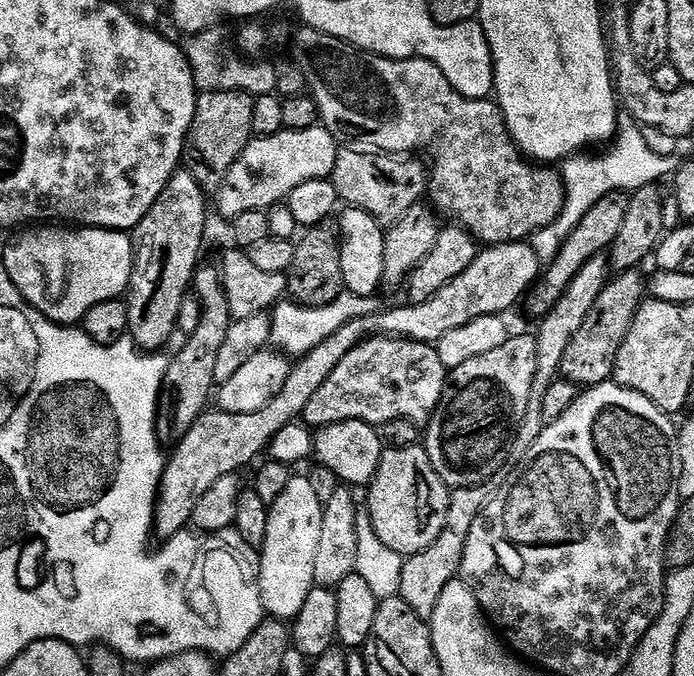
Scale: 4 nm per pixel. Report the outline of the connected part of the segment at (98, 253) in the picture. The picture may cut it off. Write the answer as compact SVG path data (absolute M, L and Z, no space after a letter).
M44 226L41 232L32 232L36 230L28 230L25 236L20 236L8 249L5 250L2 256L2 262L6 266L6 270L10 274L10 278L14 282L14 286L24 296L26 303L37 308L47 320L52 320L55 324L61 326L76 326L84 320L88 312L92 312L99 304L119 301L121 297L129 291L132 282L132 270L134 267L134 240L129 233L126 232L111 232L109 228L86 228L81 227L79 230L69 230L64 226Z

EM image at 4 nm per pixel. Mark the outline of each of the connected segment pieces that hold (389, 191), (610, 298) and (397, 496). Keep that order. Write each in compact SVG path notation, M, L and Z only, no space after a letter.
M363 150L341 151L331 174L337 197L347 207L366 210L384 226L395 226L408 215L415 204L421 203L426 196L426 185L430 176L416 158L403 159L392 154L369 154Z
M633 270L631 272L625 272L619 277L620 281L613 283L611 287L607 289L606 295L603 297L602 303L599 305L598 312L601 312L601 316L595 317L592 323L589 323L585 327L584 331L572 340L572 345L566 350L564 355L564 362L562 365L562 376L567 383L575 384L584 390L591 390L597 388L600 384L609 383L616 375L616 359L618 358L620 351L622 350L622 344L626 342L626 334L630 330L632 323L634 322L636 315L640 310L641 304L646 300L646 280L640 277L639 271Z
M418 447L393 451L392 460L388 458L383 461L370 488L372 497L368 500L366 512L372 517L372 525L378 538L382 538L388 548L391 544L428 544L434 536L439 536L438 530L446 529L450 488L444 485L443 478L436 473L431 458Z

